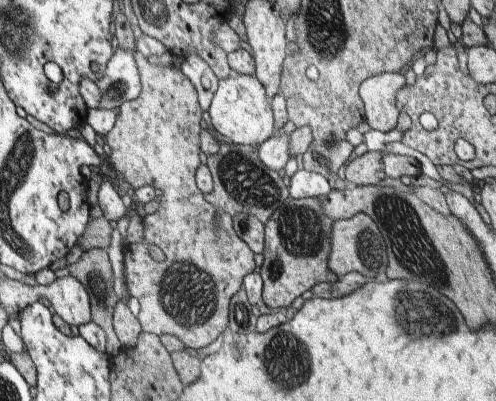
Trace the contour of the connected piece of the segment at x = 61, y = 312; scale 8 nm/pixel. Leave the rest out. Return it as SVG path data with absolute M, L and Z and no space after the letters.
M64 272L51 285L34 284L34 289L34 293L39 298L45 297L51 303L55 314L69 326L75 325L79 328L93 319L89 291L73 275Z

